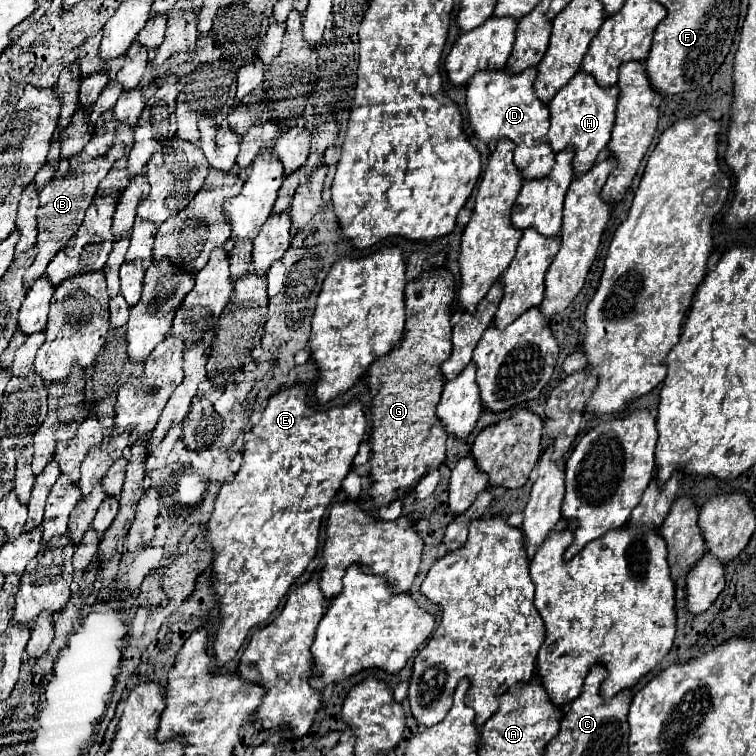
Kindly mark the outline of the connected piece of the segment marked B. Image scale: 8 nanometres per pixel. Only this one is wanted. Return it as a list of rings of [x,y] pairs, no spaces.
[[[115,140],[111,144],[111,150],[109,150],[107,156],[95,158],[93,162],[79,166],[75,172],[69,170],[65,174],[55,174],[55,178],[41,190],[41,194],[39,194],[41,204],[39,204],[39,210],[37,210],[37,230],[39,230],[37,242],[35,242],[37,254],[35,254],[33,264],[25,272],[25,286],[27,288],[31,288],[31,284],[39,276],[43,276],[43,270],[47,268],[47,262],[51,262],[51,254],[55,254],[55,250],[59,250],[59,246],[65,246],[69,242],[69,238],[75,236],[75,230],[79,230],[79,226],[85,218],[85,210],[89,208],[89,204],[95,198],[95,190],[97,190],[99,182],[105,178],[105,174],[113,166],[113,162],[123,156],[123,148],[125,148],[125,144]]]

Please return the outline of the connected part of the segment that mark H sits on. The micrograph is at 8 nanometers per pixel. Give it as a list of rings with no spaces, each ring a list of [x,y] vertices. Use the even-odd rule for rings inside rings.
[[[579,70],[549,102],[551,128],[547,140],[551,142],[551,148],[555,152],[561,152],[565,146],[575,148],[575,158],[573,158],[575,176],[587,172],[597,162],[597,156],[607,148],[615,120],[617,96],[619,96],[617,84],[601,88],[591,74]]]

